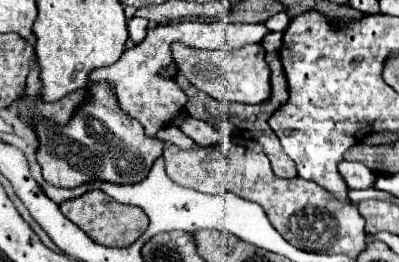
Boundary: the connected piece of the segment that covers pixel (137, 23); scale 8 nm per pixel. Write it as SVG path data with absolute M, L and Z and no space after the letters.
M134 16L130 20L130 24L128 24L128 34L130 34L132 42L140 42L142 40L142 28L144 28L144 18Z

